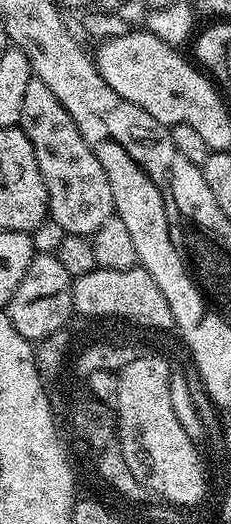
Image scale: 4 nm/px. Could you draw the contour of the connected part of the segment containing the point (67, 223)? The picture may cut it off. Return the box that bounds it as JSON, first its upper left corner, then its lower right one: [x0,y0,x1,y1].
[18,79,115,237]

